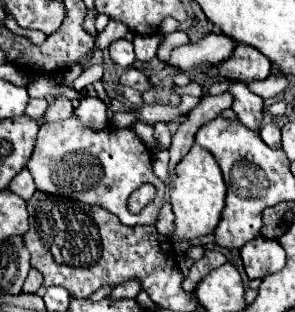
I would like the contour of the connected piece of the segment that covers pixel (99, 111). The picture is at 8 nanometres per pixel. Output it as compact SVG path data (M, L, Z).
M96 97L80 99L80 105L74 109L74 115L78 117L80 125L88 129L104 129L110 125L110 119L106 115L106 105Z

